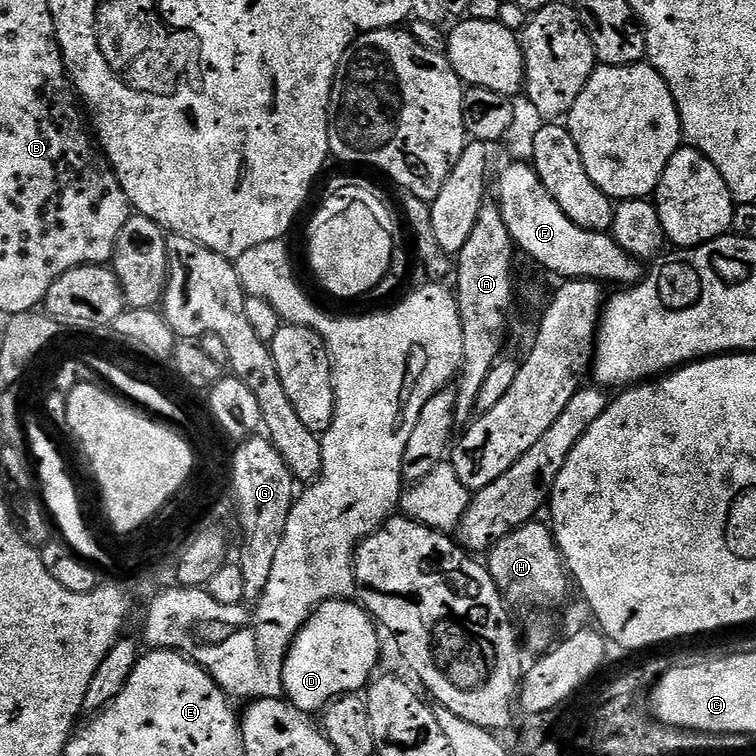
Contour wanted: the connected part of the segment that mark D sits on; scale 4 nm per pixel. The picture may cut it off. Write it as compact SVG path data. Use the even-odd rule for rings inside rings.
M347 599L319 604L292 639L284 659L283 695L288 703L303 712L316 714L337 696L367 689L380 660L379 635L376 621L359 603Z

